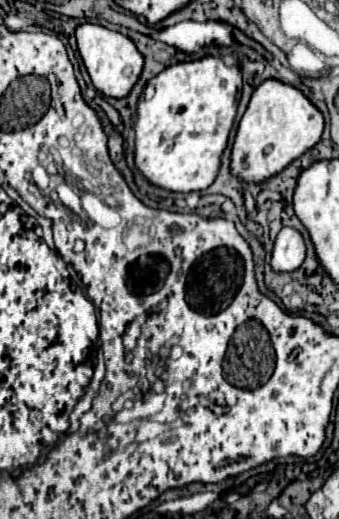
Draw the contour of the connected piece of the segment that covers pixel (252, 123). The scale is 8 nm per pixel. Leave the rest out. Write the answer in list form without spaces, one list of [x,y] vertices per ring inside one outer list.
[[[275,79],[263,81],[251,95],[231,147],[231,175],[243,183],[263,183],[291,161],[313,149],[323,133],[321,111],[295,87]]]

